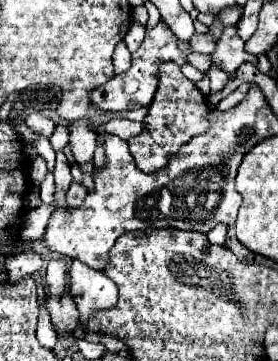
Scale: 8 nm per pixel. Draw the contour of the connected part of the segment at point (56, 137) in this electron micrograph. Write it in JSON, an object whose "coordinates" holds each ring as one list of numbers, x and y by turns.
{"coordinates":[[57,124,55,130,53,130,53,134,49,136,49,142,51,142,51,146,53,146,55,152,59,152,59,150,63,150,67,146,67,142,69,142,69,132,67,130,69,128,65,128,63,124]]}

